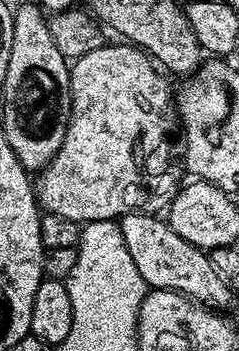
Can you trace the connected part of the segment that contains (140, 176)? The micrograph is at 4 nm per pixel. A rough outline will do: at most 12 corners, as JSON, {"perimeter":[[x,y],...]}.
{"perimeter":[[140,46],[87,52],[35,178],[45,214],[161,212],[170,79]]}

